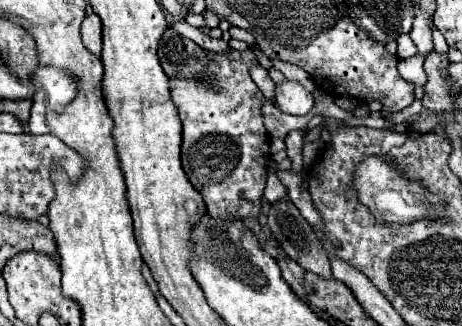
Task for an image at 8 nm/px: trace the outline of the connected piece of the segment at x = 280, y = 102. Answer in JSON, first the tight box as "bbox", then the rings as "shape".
{"bbox":[274,80,314,116],"shape":[[[284,80],[274,90],[276,106],[292,116],[306,116],[314,108],[312,94],[296,80]]]}

